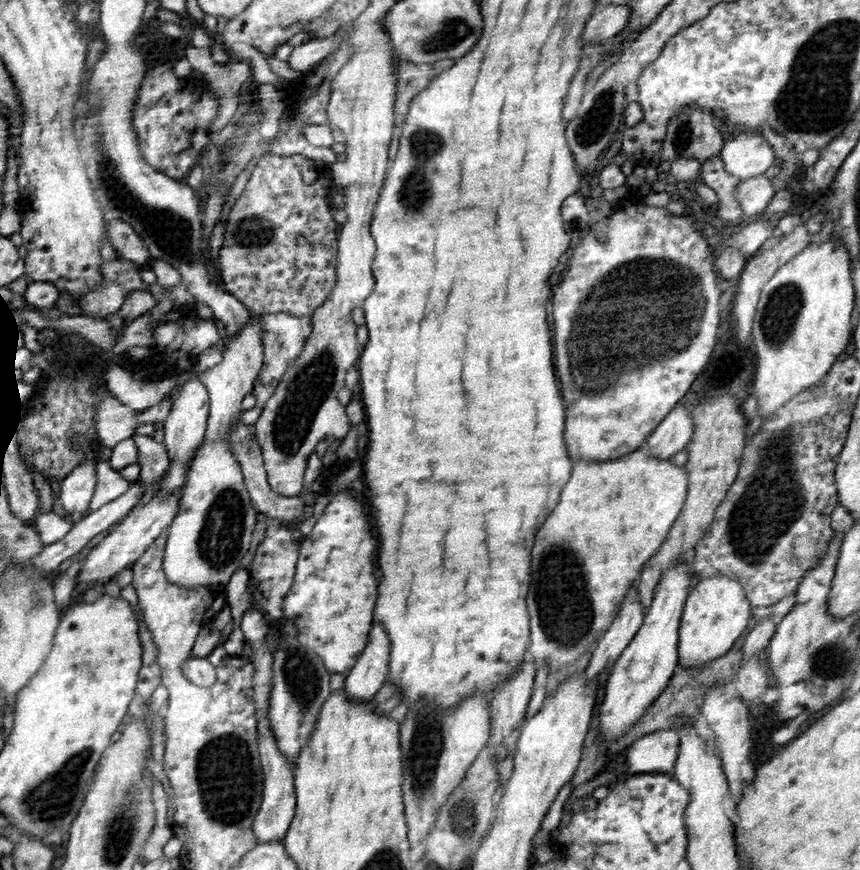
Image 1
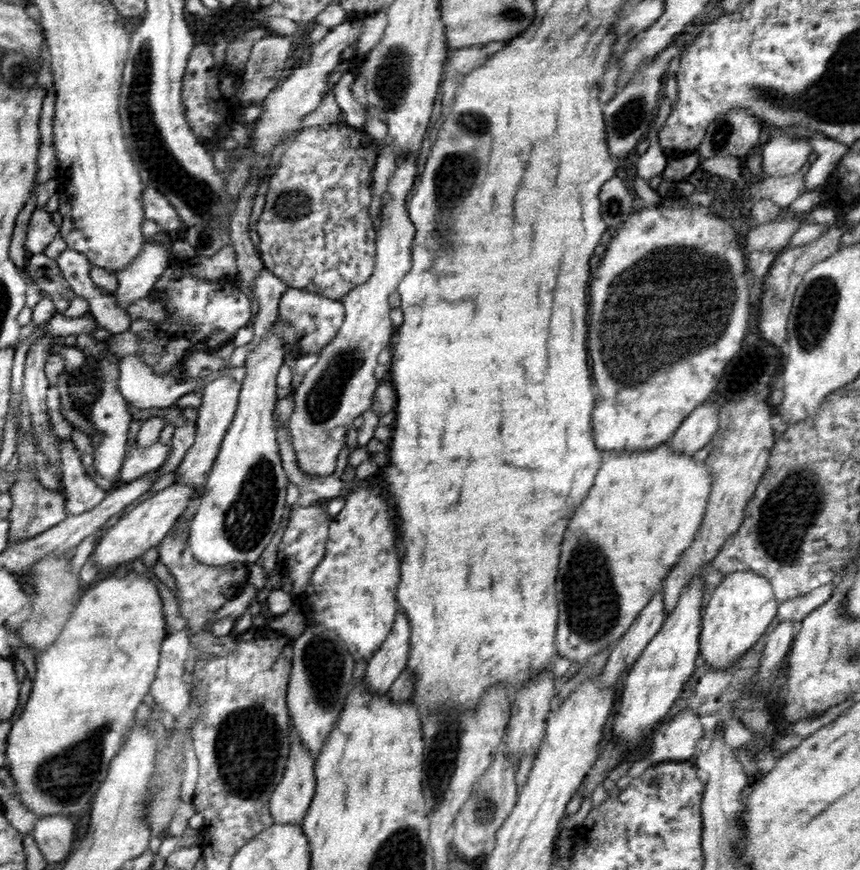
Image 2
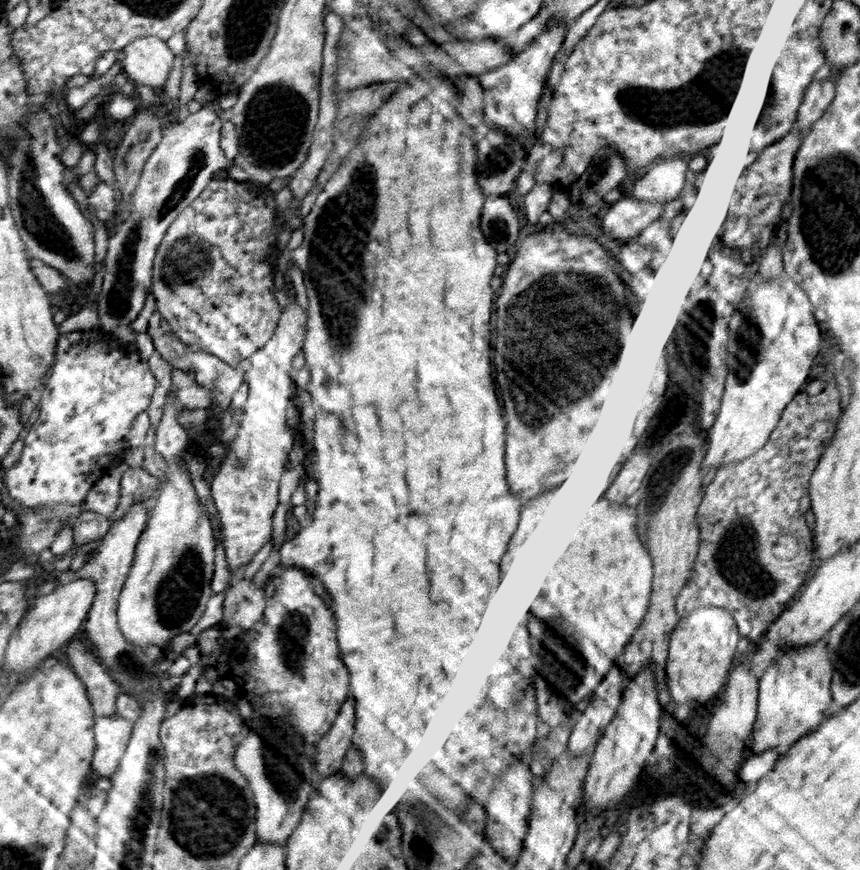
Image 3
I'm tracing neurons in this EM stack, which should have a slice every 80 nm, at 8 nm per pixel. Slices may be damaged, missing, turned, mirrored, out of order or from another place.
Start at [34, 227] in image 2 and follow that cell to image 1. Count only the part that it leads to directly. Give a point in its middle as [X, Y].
[5, 265]

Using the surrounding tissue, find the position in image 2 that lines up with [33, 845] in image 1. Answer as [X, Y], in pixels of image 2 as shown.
[52, 814]

